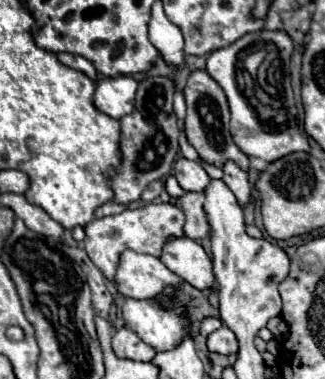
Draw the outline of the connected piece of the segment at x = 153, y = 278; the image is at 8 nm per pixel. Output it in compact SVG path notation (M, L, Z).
M125 250L121 254L115 282L119 294L139 300L159 296L165 286L179 288L183 284L183 280L159 258L151 254L139 254L135 250Z

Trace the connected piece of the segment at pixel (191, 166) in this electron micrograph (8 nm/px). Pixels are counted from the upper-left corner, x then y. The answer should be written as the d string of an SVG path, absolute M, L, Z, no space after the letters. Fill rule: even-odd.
M179 158L173 168L175 168L175 178L179 180L179 186L187 192L193 192L193 190L203 192L211 180L199 162L191 162L187 158Z

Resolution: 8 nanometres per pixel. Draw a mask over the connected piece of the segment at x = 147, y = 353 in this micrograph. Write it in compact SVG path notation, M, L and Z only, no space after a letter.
M125 326L115 332L111 340L111 348L119 358L129 358L129 360L149 362L155 356L155 350Z

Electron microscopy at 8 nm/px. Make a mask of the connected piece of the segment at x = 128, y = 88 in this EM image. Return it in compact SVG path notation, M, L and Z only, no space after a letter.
M131 76L95 80L93 104L111 118L121 118L133 112L137 82Z

